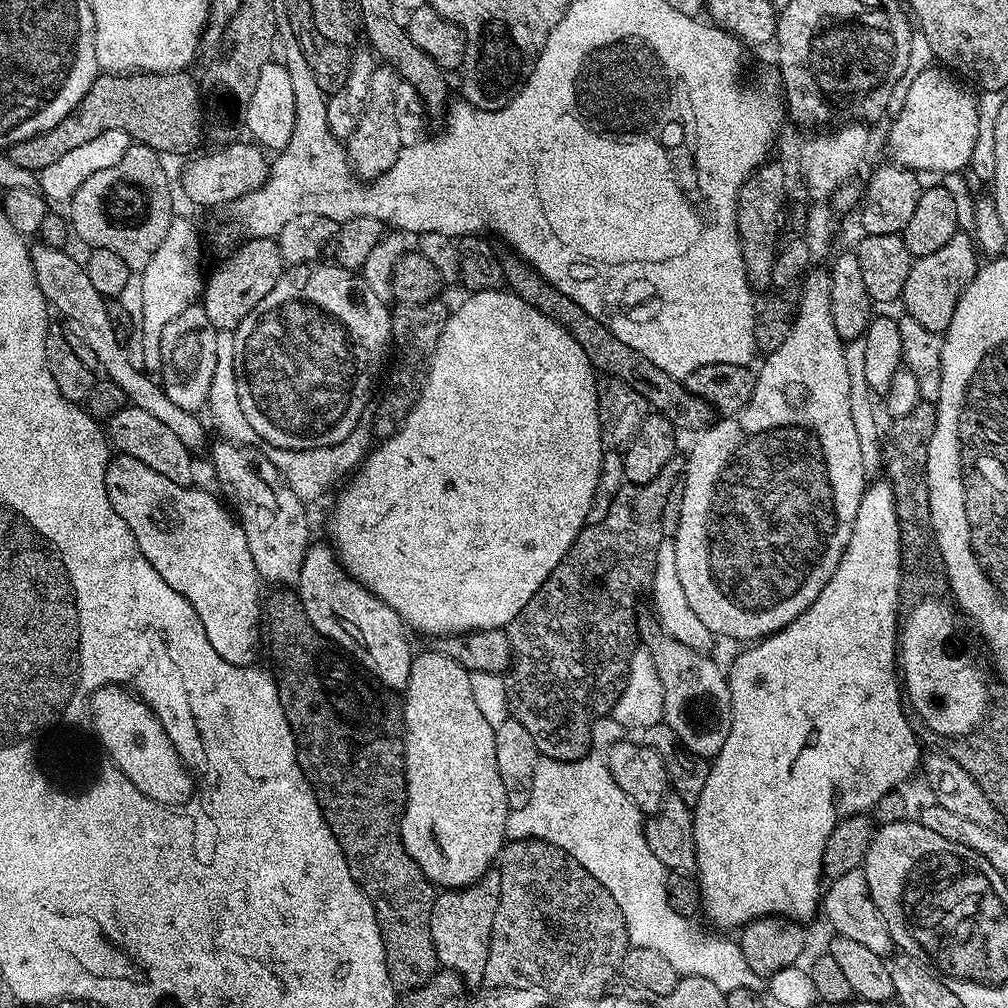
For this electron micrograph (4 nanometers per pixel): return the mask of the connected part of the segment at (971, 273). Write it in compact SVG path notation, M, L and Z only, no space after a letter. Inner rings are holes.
M957 234L942 246L942 250L934 250L934 254L917 256L910 266L910 274L906 274L906 286L902 297L903 311L914 322L926 326L931 332L943 332L950 326L950 318L954 318L954 306L958 306L958 298L964 287L976 276L978 267L978 248L973 237L968 234Z

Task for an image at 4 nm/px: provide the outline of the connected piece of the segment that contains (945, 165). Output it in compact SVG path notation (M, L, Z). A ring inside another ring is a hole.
M940 66L926 68L914 78L906 91L902 112L891 121L892 129L888 132L888 152L892 155L889 156L891 163L910 168L917 174L925 174L924 172L963 173L968 168L970 158L974 154L974 141L978 138L980 105L975 95L972 97L966 89L959 88L955 82L957 83Z

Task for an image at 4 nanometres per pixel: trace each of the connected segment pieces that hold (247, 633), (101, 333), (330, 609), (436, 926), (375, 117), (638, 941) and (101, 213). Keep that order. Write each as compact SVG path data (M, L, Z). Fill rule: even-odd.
M116 454L108 461L108 469L106 470L108 498L111 506L113 506L113 510L118 514L118 518L122 522L126 522L128 532L134 534L136 548L142 550L146 562L150 562L150 566L154 566L154 570L158 570L158 574L162 574L166 586L174 586L174 590L178 590L178 594L182 594L182 598L186 598L186 602L190 602L190 606L194 606L194 614L198 614L198 622L202 622L202 630L206 630L206 638L210 638L209 645L214 646L214 650L218 655L226 658L226 662L230 662L231 664L252 666L257 663L256 647L260 644L260 636L262 640L262 592L260 596L262 581L258 570L254 566L254 558L250 558L250 546L246 546L246 534L242 530L242 526L237 521L235 515L215 495L212 497L206 489L196 487L189 486L183 488L182 486L178 486L178 482L174 482L154 470L150 470L150 466L146 466L146 462L138 462L138 458L134 458L133 456Z
M43 242L33 243L30 251L36 281L49 305L55 311L57 308L65 316L63 319L73 324L78 334L82 334L82 339L89 344L90 350L94 350L103 375L118 386L122 386L128 404L133 408L146 410L146 414L154 414L158 422L170 426L170 430L174 430L174 435L178 438L178 442L182 442L182 446L197 450L196 448L202 447L204 443L207 445L208 432L204 429L203 422L199 420L201 417L197 413L187 412L174 406L174 402L166 398L163 387L149 373L141 370L137 365L137 369L132 365L127 350L120 345L120 340L116 337L116 328L112 325L111 314L108 313L109 301L102 294L98 294L98 290L94 290L90 278L86 278L83 263L79 259L75 260L68 250L55 248Z
M309 543L302 562L298 595L310 622L386 687L393 690L407 688L414 651L408 641L410 632L404 620L371 590L359 584L340 565L340 557L335 551L327 543L324 544Z
M490 870L470 886L441 891L430 910L430 938L434 938L439 967L457 972L465 985L480 986L483 982L494 930L494 914L498 914L498 898L502 898L502 878L499 871Z
M387 66L377 67L370 82L370 94L366 98L366 106L362 119L346 141L348 163L352 165L357 176L369 181L376 176L386 174L394 162L398 162L398 154L402 147L398 138L400 118L396 108L396 84L398 75L394 69Z
M589 754L580 760L549 760L541 758L538 766L534 766L534 790L530 790L530 802L526 806L511 809L506 822L506 837L508 840L544 840L562 849L570 858L574 858L610 894L614 894L614 902L618 902L618 910L622 910L622 918L626 918L626 934L631 947L642 950L654 950L662 954L674 966L679 976L707 978L718 986L718 990L728 993L730 990L754 990L763 993L766 988L765 977L754 974L746 963L739 943L735 939L727 940L727 935L707 936L700 928L692 925L689 917L678 914L668 901L669 873L662 862L654 856L646 842L644 833L645 817L614 780L614 775L608 769L607 759L603 755Z
M133 143L126 150L122 162L110 170L90 174L70 201L72 216L70 228L89 249L96 248L96 232L108 232L108 250L114 250L133 270L143 270L150 262L154 250L162 246L166 230L174 219L172 213L172 188L168 185L168 172L164 169L161 153L150 146Z

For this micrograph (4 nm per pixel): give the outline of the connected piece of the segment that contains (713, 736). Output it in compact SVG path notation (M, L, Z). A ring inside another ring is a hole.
M663 638L650 652L650 659L662 682L664 695L663 723L678 734L680 744L693 756L714 758L730 734L730 686L725 669L719 668L703 651L691 648L671 638Z

